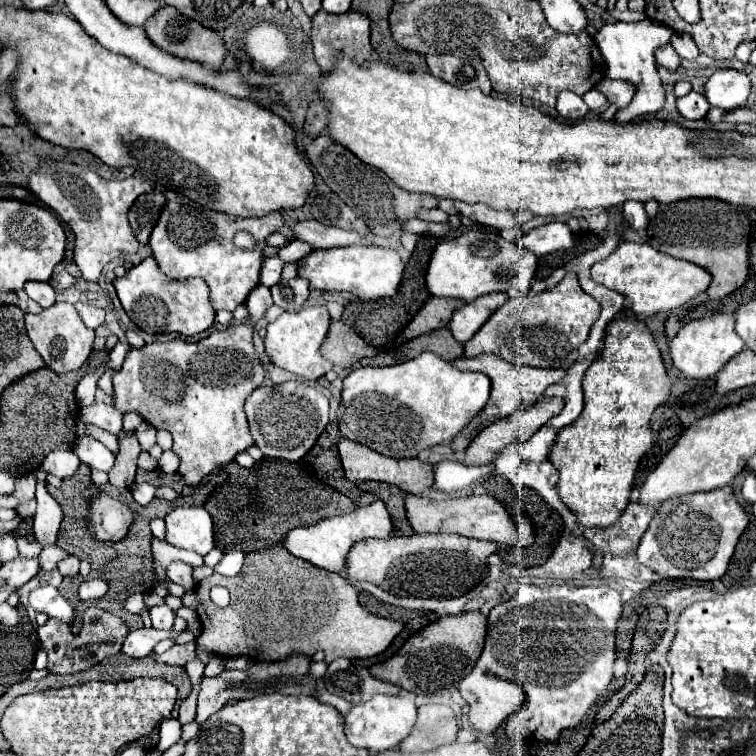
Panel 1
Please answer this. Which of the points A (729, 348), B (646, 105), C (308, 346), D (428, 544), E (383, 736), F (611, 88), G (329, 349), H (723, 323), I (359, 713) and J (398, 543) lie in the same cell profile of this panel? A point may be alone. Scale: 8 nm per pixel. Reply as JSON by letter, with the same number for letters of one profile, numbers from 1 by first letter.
{"A":1,"B":2,"C":3,"D":4,"E":5,"F":6,"G":7,"H":1,"I":5,"J":4}

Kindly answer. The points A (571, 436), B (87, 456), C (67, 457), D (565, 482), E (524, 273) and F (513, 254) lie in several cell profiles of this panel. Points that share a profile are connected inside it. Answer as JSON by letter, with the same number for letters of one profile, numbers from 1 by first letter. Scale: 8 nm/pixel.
{"A":1,"B":2,"C":3,"D":1,"E":4,"F":4}

